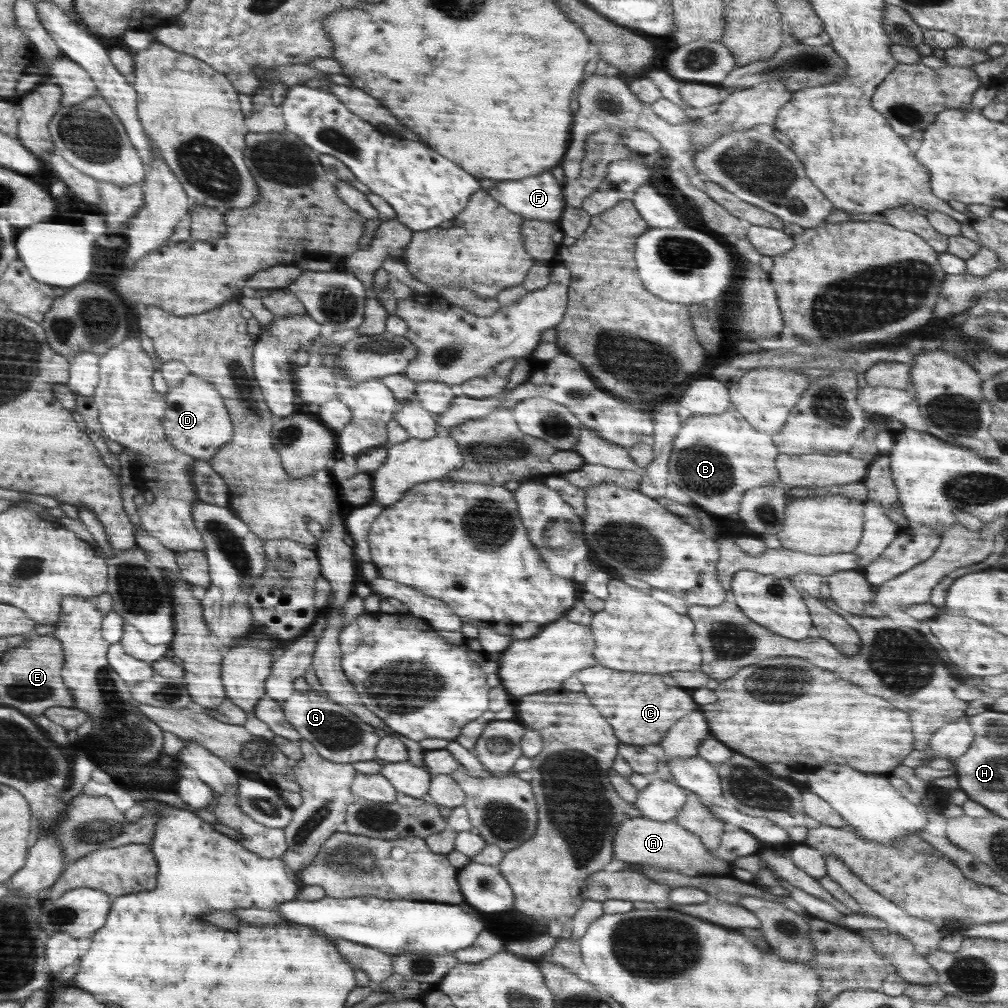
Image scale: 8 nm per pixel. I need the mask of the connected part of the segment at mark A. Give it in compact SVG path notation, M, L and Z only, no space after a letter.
M646 817L627 818L619 824L612 841L613 858L619 862L650 865L660 869L686 872L694 870L694 874L728 874L730 866L724 860L718 860L714 852L702 846L700 838L688 830L684 830L674 821L657 821Z

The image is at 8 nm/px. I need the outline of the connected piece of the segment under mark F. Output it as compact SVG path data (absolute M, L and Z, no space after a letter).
M552 172L516 182L497 182L489 195L524 219L557 222L565 210L563 187Z

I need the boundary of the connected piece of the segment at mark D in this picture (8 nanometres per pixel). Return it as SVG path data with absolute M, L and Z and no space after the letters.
M190 374L182 380L180 386L168 390L165 400L168 407L165 412L164 430L169 441L180 449L180 452L208 461L223 444L230 442L231 436L234 435L234 422L223 395L212 383Z

